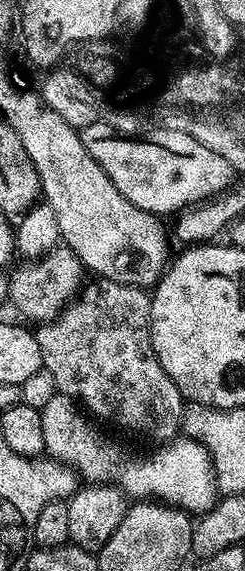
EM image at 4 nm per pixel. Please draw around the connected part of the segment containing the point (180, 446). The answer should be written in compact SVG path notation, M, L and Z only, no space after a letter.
M56 393L48 401L47 407L40 411L45 453L52 460L60 461L62 465L72 469L86 482L113 485L130 498L152 499L157 503L180 507L190 515L206 513L218 500L219 490L217 476L213 474L213 460L198 441L173 439L157 447L149 458L125 457L121 461L120 443L112 441L103 430L96 429L92 425L94 422L82 412L74 398Z

